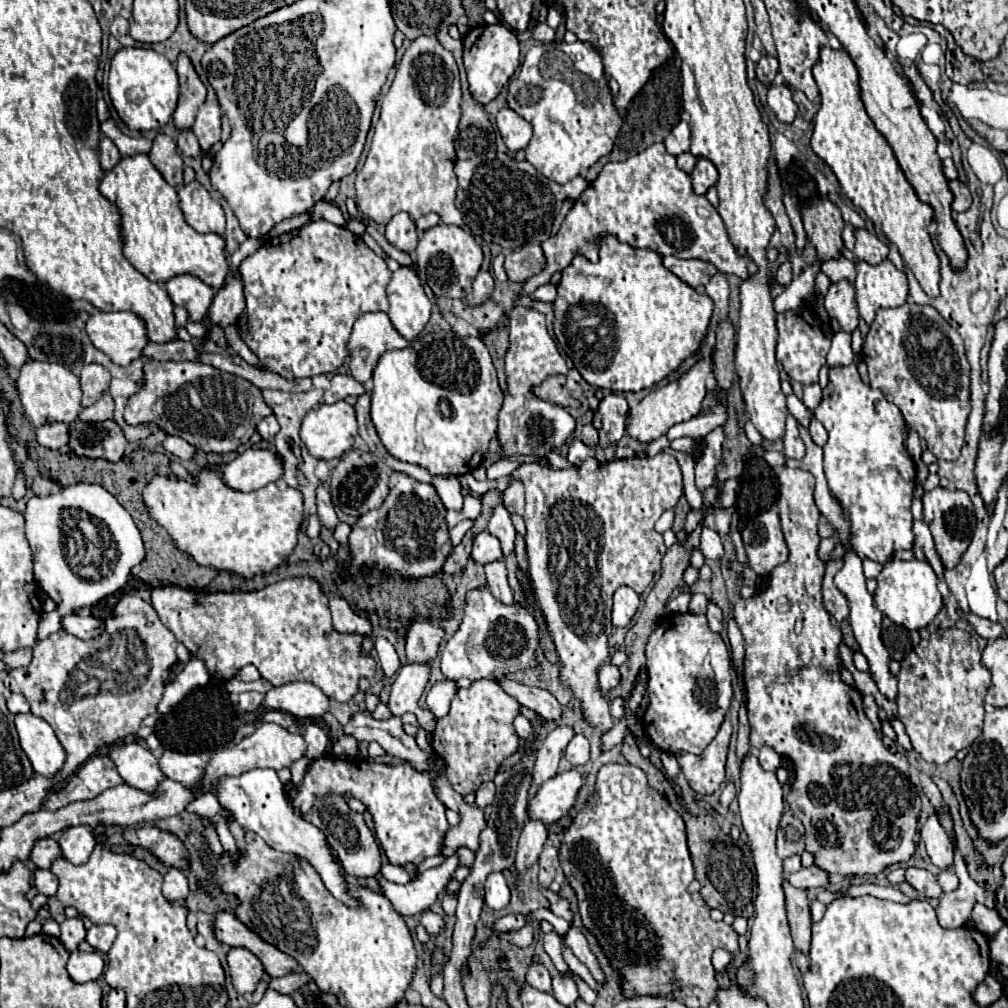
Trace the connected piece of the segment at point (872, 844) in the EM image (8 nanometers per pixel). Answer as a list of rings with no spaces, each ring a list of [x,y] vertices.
[[[802,468],[782,470],[778,482],[778,508],[790,556],[786,564],[772,570],[766,592],[734,604],[734,620],[746,642],[744,684],[750,744],[752,748],[770,746],[796,764],[796,780],[786,802],[806,828],[806,850],[814,856],[814,864],[828,874],[880,874],[884,868],[914,856],[920,804],[912,802],[906,756],[900,752],[892,754],[884,748],[882,736],[878,736],[860,708],[860,694],[856,692],[854,700],[854,688],[840,680],[838,646],[842,634],[830,624],[830,614],[822,606],[824,562],[818,558],[820,510],[814,504],[814,476]]]

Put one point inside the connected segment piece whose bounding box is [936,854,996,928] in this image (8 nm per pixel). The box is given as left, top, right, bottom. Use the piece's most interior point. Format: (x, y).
(954, 909)

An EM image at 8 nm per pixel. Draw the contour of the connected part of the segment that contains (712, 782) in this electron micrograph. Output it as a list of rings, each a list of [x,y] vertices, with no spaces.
[[[726,718],[716,738],[706,746],[706,750],[700,756],[694,756],[694,754],[678,756],[678,764],[688,778],[688,784],[696,792],[712,794],[722,786],[730,736],[732,736],[732,722],[730,718]]]

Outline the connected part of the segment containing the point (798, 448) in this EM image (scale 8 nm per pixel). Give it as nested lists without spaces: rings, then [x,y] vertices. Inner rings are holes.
[[[794,416],[786,418],[786,434],[784,434],[784,452],[790,458],[804,458],[806,454],[806,446],[798,436],[798,424]]]

